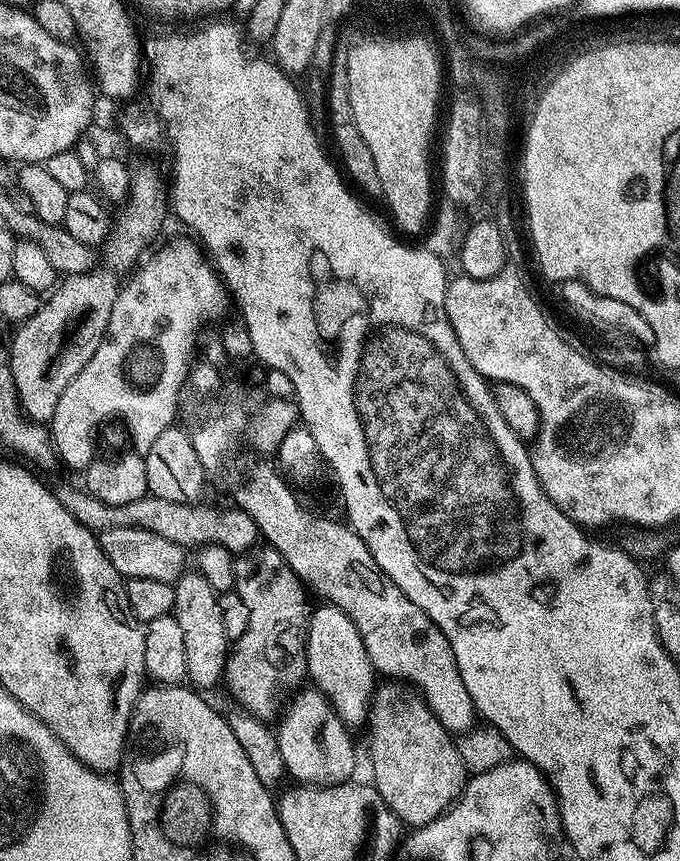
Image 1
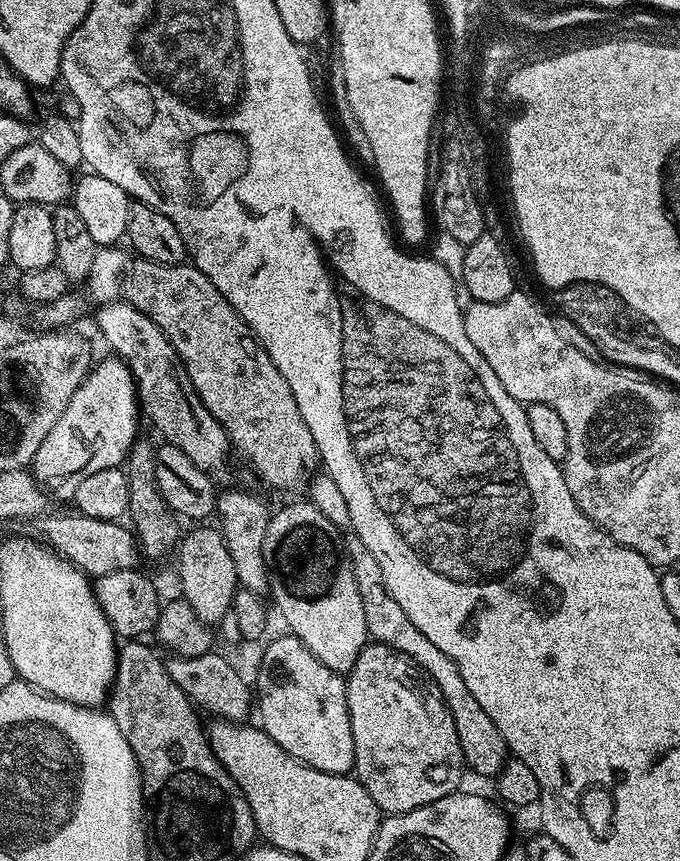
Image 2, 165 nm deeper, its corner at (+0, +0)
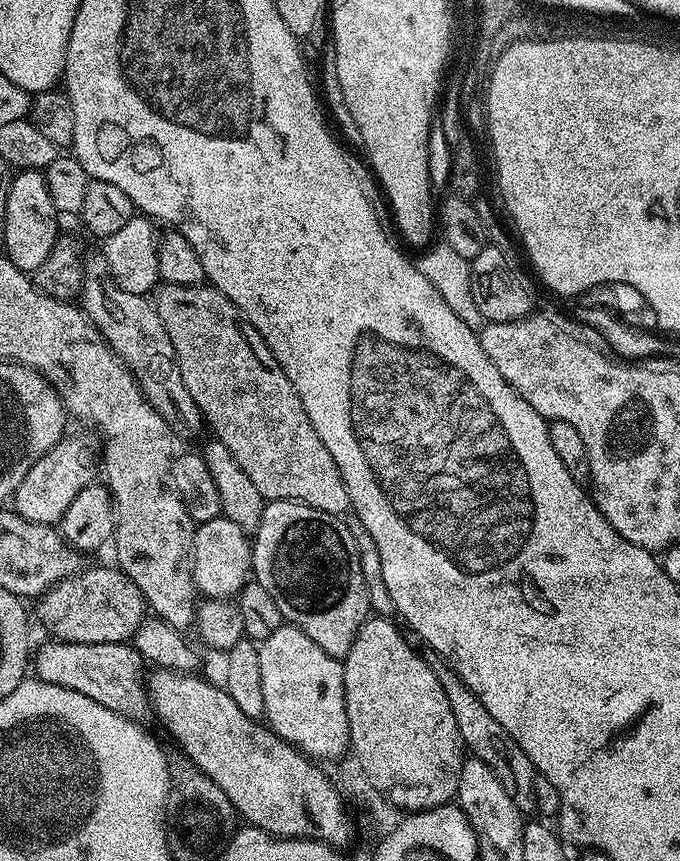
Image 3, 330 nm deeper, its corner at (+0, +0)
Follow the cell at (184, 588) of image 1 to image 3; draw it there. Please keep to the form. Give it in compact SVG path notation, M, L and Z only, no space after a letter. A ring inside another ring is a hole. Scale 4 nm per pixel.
M221 514L210 522L195 525L192 534L192 577L196 583L197 593L201 597L213 600L226 600L235 597L248 583L251 571L252 540L249 533L238 526L238 522L230 522Z

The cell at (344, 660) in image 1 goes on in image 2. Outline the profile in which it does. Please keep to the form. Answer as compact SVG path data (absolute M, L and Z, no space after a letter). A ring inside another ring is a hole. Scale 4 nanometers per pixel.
M304 502L304 504L288 504L285 508L280 508L271 513L268 517L268 525L266 526L266 542L262 542L262 550L264 551L264 561L266 562L266 566L268 567L268 592L270 593L270 597L272 596L271 603L274 605L276 603L276 608L280 611L280 616L284 619L284 624L289 633L298 637L299 640L304 643L306 646L306 650L310 650L310 654L314 654L314 658L318 658L318 662L322 662L322 666L330 666L330 670L334 670L335 672L341 674L347 674L352 671L352 667L354 666L354 662L358 662L358 654L362 654L362 650L364 649L364 645L369 643L370 637L368 634L368 627L366 626L366 610L362 610L362 594L358 594L358 582L354 582L354 574L352 573L352 563L348 561L346 555L346 540L345 537L342 535L341 529L337 528L333 522L330 522L328 518L326 518L325 514L322 514L321 510L318 510L315 505L311 502Z

